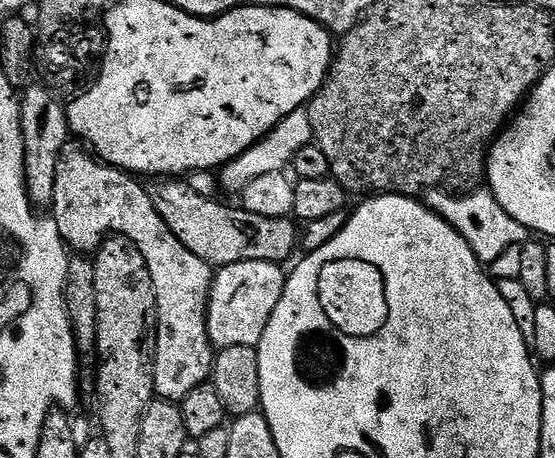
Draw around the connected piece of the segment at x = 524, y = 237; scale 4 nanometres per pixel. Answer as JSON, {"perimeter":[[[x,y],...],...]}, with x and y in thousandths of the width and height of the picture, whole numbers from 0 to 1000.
{"perimeter":[[[865,413],[836,426],[773,415],[764,424],[762,443],[834,513],[849,548],[856,550],[856,561],[876,583],[892,572],[917,539],[944,533],[951,524],[953,504],[932,480],[921,478],[879,415]]]}

